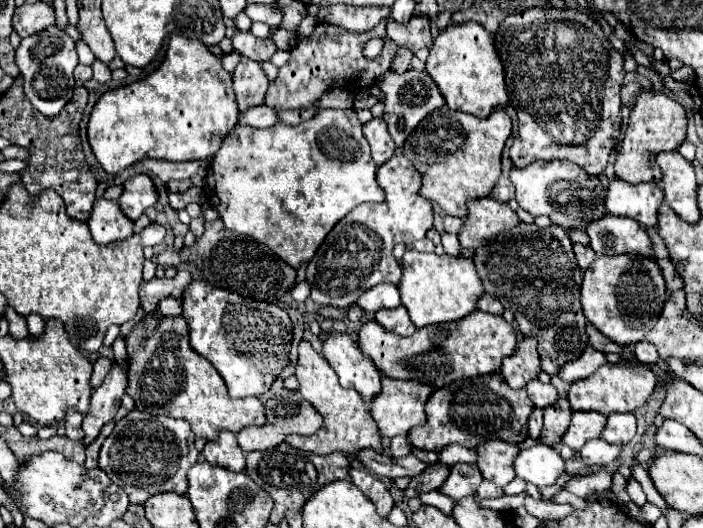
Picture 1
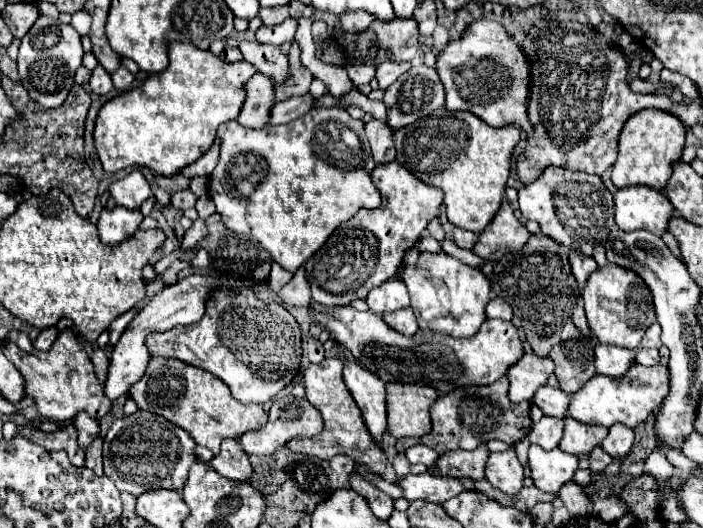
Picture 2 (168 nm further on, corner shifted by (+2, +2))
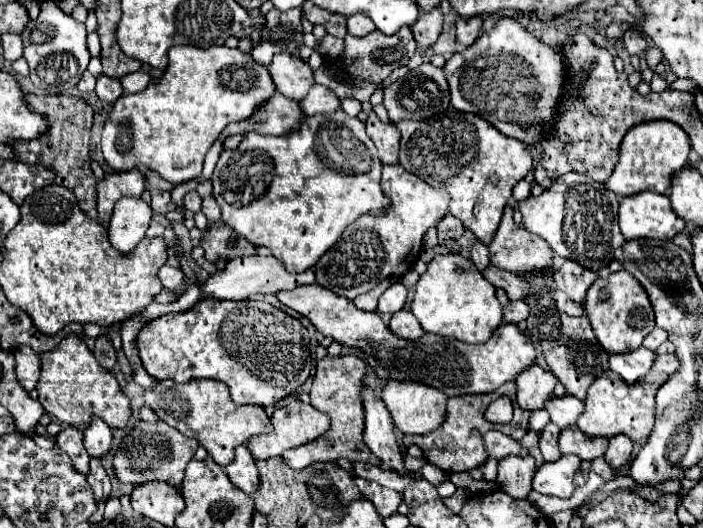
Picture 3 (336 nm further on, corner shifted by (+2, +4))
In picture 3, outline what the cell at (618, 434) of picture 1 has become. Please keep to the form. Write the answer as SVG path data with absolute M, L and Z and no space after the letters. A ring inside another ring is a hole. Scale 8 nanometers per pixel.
M614 436L614 438L610 438L610 446L608 446L604 458L618 472L626 464L630 464L632 450L634 450L632 440L626 440L626 436Z

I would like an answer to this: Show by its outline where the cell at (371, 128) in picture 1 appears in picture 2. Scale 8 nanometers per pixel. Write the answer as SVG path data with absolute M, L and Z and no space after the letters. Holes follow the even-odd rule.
M372 118L370 122L366 122L364 130L366 130L366 138L368 138L368 142L370 142L372 156L374 156L376 164L392 162L392 160L396 158L396 148L394 148L394 138L392 138L394 134L392 134L392 130L390 130L384 122L380 122L380 120L376 120L376 118Z

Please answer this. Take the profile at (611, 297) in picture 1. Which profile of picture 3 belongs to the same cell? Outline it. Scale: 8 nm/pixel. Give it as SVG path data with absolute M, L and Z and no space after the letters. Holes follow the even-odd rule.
M626 270L610 274L608 278L598 278L587 292L584 312L592 324L598 342L608 354L626 354L640 348L642 340L656 326L646 290Z

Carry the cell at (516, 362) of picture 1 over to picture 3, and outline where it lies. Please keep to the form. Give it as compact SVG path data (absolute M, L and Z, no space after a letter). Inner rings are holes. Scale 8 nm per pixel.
M534 364L534 368L528 368L526 372L522 372L522 376L516 378L520 408L528 410L528 412L542 410L546 406L546 402L550 400L556 382L558 382L556 376L548 370L542 370L538 364Z

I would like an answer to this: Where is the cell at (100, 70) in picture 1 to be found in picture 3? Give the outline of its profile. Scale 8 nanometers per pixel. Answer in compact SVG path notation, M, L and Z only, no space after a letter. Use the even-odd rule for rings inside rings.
M102 74L102 76L98 76L94 92L98 94L100 100L112 104L112 102L116 102L124 94L124 88L122 88L120 80L114 80L114 78L108 78L108 76Z

